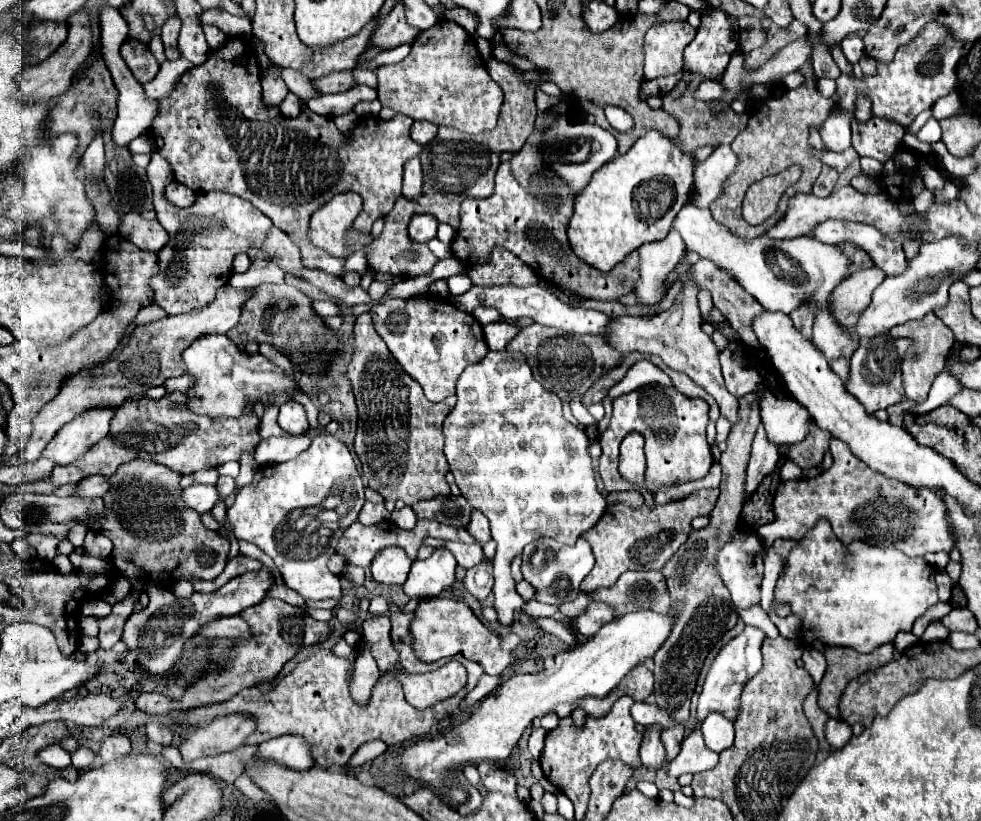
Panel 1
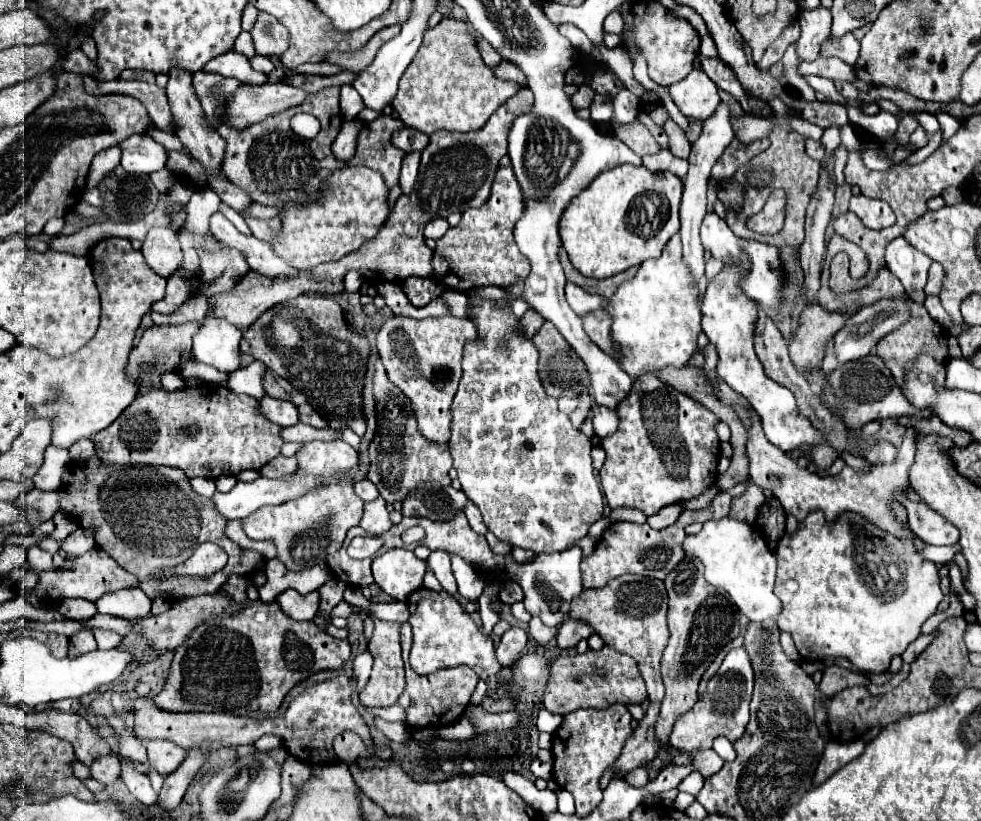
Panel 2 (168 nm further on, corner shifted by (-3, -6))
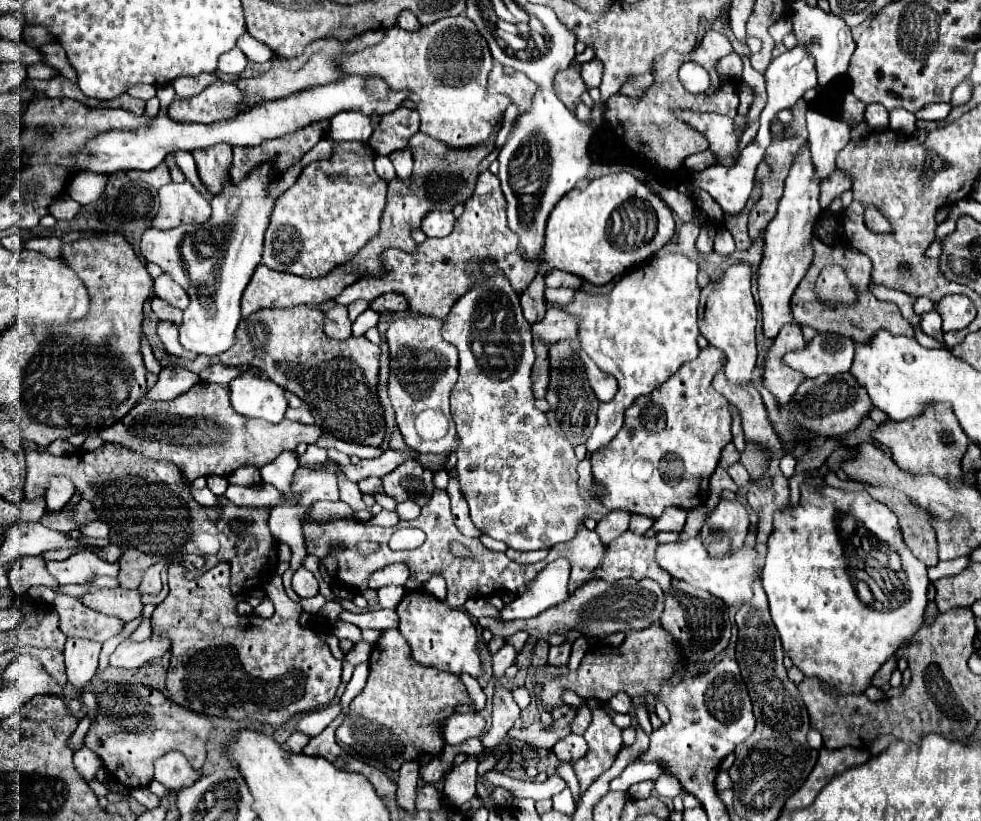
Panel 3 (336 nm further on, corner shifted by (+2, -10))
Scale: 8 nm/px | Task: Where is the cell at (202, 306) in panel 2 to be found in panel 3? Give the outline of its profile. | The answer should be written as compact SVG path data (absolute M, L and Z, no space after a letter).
M159 322L157 334L159 334L159 338L163 340L163 344L165 344L165 348L167 348L169 354L173 354L173 356L183 356L183 358L189 358L189 360L195 360L195 358L197 358L197 356L189 354L189 350L185 350L185 348L181 346L181 342L179 342L179 332L177 332L177 328L175 328L173 324L169 324L169 322Z

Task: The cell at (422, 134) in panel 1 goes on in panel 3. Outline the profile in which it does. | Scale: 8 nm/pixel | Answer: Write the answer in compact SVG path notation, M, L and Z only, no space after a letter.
M405 106L397 108L391 114L381 116L381 122L375 126L369 142L377 154L391 154L395 150L407 148L407 142L413 134L419 132L419 114Z

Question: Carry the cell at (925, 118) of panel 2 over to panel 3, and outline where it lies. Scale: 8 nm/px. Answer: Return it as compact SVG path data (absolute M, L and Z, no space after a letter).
M895 108L889 112L889 116L891 116L891 130L893 132L899 132L899 134L913 134L915 132L917 118L913 112Z

